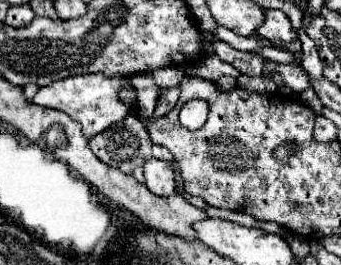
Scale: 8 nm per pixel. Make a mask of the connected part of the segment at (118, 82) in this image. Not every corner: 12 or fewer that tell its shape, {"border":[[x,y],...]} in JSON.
{"border":[[69,76],[31,102],[67,112],[93,138],[135,110],[129,78]]}

